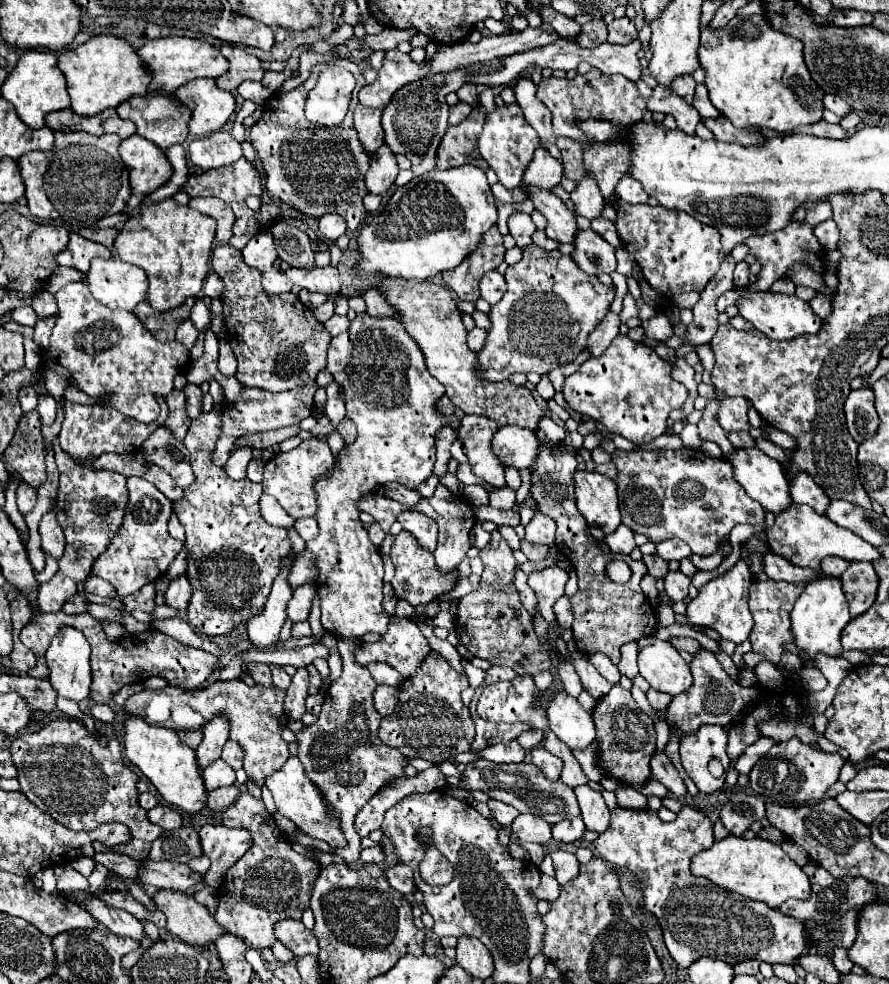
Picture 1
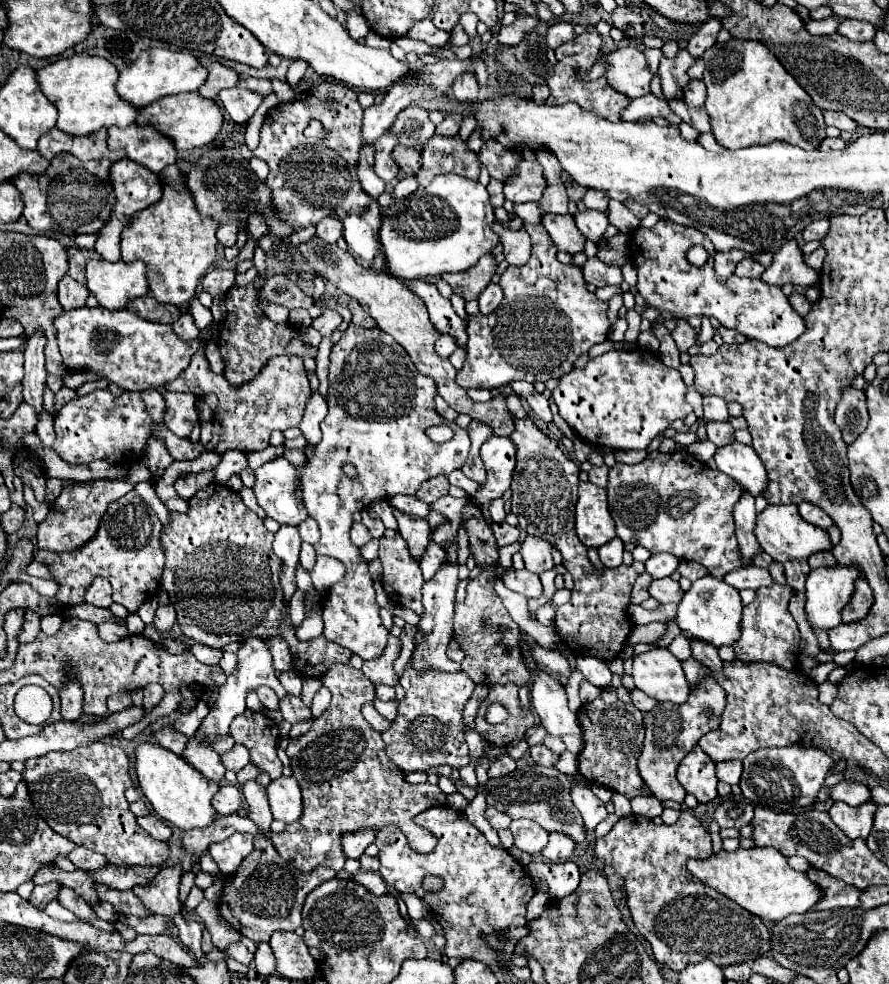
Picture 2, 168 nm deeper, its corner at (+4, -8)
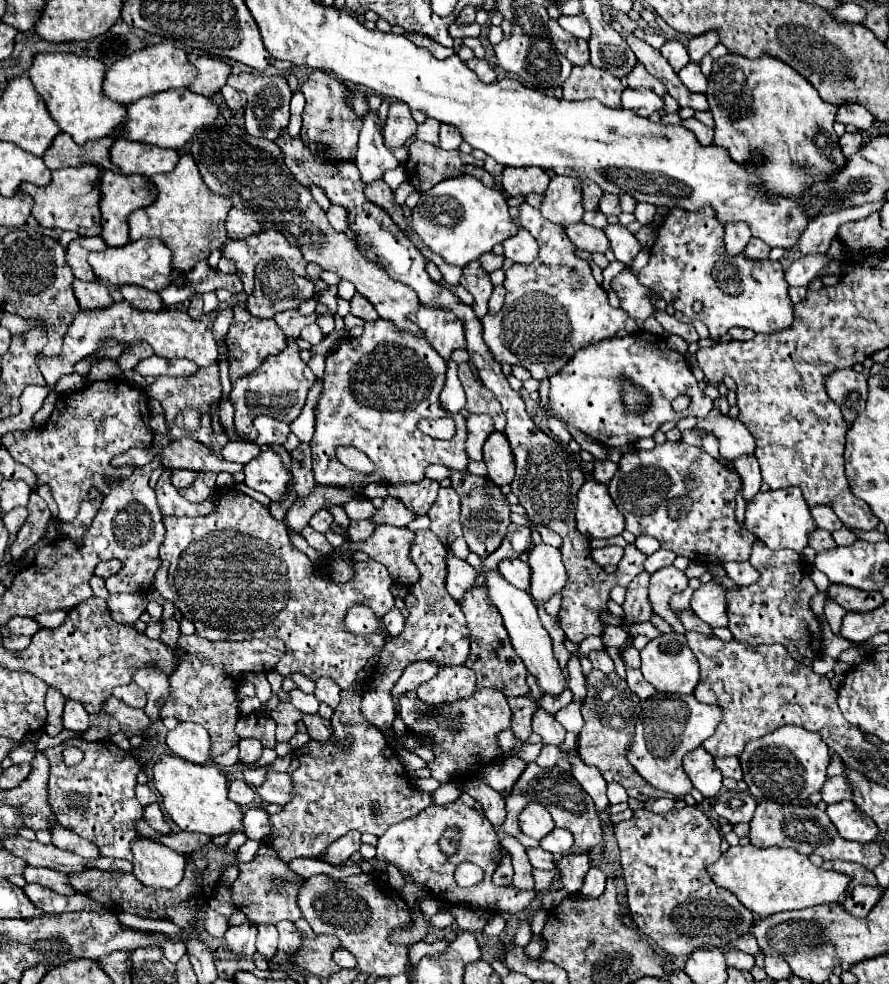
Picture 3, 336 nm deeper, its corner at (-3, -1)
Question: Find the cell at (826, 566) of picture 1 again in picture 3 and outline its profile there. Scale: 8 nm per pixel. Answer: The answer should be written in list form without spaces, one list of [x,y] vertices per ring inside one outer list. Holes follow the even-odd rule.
[[[812,530],[812,534],[808,536],[808,544],[816,550],[816,552],[824,552],[824,550],[832,550],[834,548],[834,540],[830,536],[828,530]]]

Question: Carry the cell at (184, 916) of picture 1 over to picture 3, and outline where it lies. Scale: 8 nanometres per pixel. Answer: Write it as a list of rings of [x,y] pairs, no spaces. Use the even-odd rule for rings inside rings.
[[[138,838],[132,840],[132,874],[146,886],[152,888],[174,888],[180,884],[186,858],[172,848],[148,840],[148,838]]]

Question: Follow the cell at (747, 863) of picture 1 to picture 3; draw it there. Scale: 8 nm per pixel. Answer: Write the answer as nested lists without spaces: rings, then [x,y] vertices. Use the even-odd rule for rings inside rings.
[[[754,844],[730,846],[716,864],[708,866],[708,874],[716,886],[730,890],[748,910],[758,916],[838,902],[852,880],[846,874],[814,866],[808,856],[796,850],[776,846],[758,848]]]

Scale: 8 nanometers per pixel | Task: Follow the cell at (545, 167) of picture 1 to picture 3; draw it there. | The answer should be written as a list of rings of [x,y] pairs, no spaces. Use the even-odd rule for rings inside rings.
[[[520,166],[520,168],[504,168],[502,172],[502,188],[510,196],[518,194],[544,194],[548,188],[548,174],[538,166]]]

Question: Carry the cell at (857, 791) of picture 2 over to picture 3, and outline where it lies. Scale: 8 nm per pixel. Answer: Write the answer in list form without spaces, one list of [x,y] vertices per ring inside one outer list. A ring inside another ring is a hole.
[[[844,776],[828,778],[824,782],[820,794],[822,794],[822,800],[826,804],[836,804],[836,802],[842,802],[842,800],[852,800],[852,790],[850,790],[850,784],[844,780]]]

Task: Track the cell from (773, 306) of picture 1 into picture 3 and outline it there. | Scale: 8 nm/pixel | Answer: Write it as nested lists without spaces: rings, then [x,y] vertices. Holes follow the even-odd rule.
[[[710,206],[698,212],[670,210],[664,224],[658,230],[656,244],[650,248],[650,262],[638,272],[638,280],[690,320],[704,320],[712,338],[724,336],[732,326],[750,328],[762,334],[772,334],[788,328],[794,322],[794,308],[792,308],[794,304],[788,298],[788,284],[784,282],[782,264],[768,258],[762,262],[752,262],[750,258],[744,256],[744,252],[730,256],[724,250],[722,238],[724,238],[724,226],[716,222],[716,214]],[[696,300],[704,304],[704,310],[700,314],[692,310],[692,304]]]

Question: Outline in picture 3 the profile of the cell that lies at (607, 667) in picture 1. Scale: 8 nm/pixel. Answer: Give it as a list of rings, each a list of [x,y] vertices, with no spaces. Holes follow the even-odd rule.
[[[592,650],[592,652],[588,654],[588,658],[590,658],[592,666],[594,666],[596,670],[602,670],[604,674],[610,674],[610,672],[614,670],[614,662],[612,662],[612,658],[608,656],[606,650]]]

